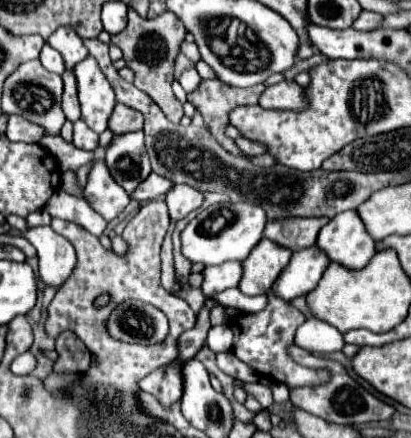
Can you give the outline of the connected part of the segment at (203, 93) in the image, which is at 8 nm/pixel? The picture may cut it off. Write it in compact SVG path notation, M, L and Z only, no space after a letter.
M211 78L211 80L201 80L201 84L199 84L193 92L187 92L187 102L191 102L191 104L199 110L199 114L203 116L205 126L209 128L209 132L213 134L213 138L215 138L227 152L231 152L231 154L235 154L235 156L241 156L241 158L247 158L241 150L237 150L235 142L233 142L229 136L225 136L225 130L227 130L227 126L229 126L229 112L231 112L233 108L237 108L237 106L253 106L253 104L259 104L259 98L261 98L261 94L263 94L265 88L267 88L265 84L257 84L257 86L251 86L251 88L233 88L233 86L223 84L221 80Z

